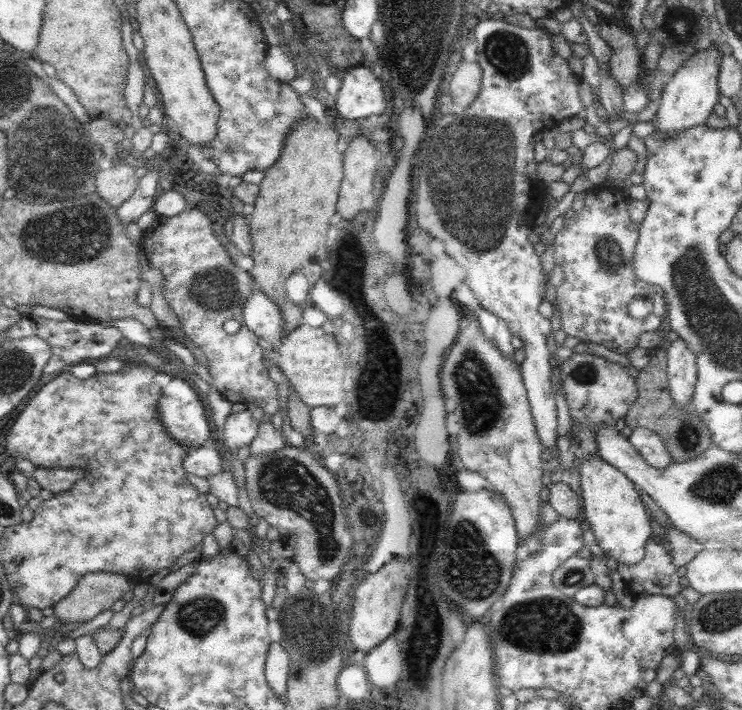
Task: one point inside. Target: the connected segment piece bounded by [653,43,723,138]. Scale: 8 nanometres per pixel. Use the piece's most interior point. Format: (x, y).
(689, 96)

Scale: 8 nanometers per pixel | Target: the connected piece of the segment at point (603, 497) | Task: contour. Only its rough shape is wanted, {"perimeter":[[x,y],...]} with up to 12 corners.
{"perimeter":[[581,456],[581,502],[599,552],[638,564],[652,534],[638,487]]}

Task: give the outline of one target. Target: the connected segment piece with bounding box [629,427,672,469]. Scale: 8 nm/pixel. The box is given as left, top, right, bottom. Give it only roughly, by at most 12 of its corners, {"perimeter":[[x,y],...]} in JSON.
{"perimeter":[[635,428],[629,442],[656,469],[672,458],[648,428]]}

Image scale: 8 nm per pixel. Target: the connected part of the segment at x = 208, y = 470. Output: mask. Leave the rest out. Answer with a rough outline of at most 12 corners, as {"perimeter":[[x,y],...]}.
{"perimeter":[[212,444],[188,447],[184,471],[202,478],[220,473],[226,456]]}

